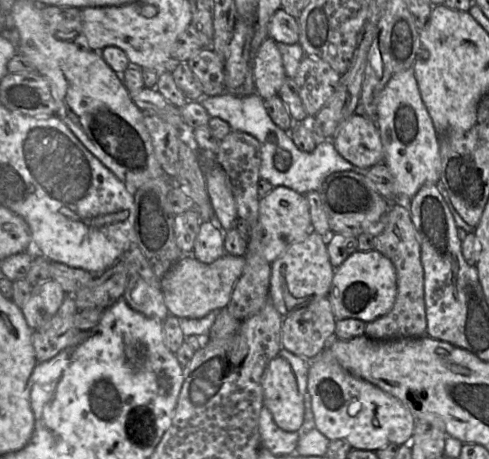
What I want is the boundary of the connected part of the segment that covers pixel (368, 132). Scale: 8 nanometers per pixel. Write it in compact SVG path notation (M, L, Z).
M354 113L337 128L332 138L339 154L360 169L384 163L384 149L374 120Z

